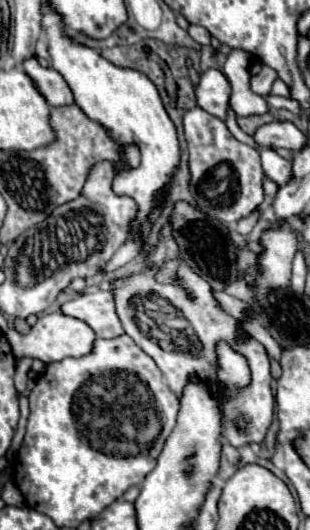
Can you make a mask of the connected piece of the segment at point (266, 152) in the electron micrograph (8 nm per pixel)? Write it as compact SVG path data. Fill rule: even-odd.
M261 148L261 166L265 176L269 176L271 180L275 180L277 184L285 184L291 178L291 162L281 158L275 150L271 148Z

